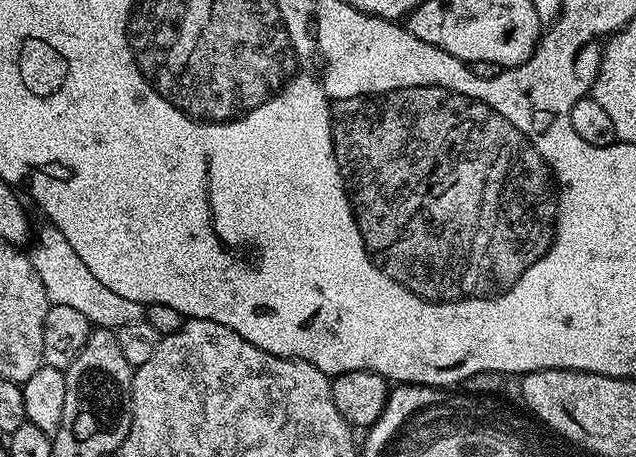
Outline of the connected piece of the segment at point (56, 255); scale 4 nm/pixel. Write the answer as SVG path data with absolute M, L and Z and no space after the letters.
M49 225L43 227L38 237L35 236L36 243L33 249L30 249L30 256L33 267L44 282L45 292L48 293L52 305L67 305L79 310L88 317L95 328L101 330L115 331L122 325L145 318L145 304L117 296L115 292L105 288L89 272L88 265L81 261L72 245L68 244L67 238L58 229Z

